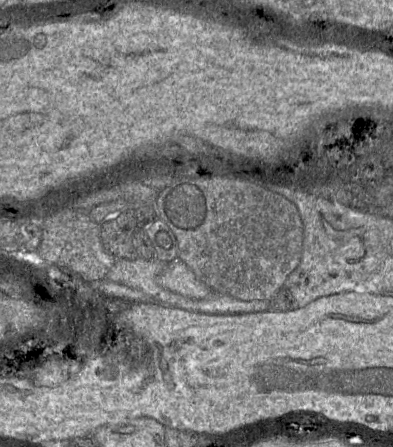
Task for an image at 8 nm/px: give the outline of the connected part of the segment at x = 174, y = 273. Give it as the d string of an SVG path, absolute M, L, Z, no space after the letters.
M179 257L166 265L157 276L157 283L172 292L193 299L204 299L211 292Z

